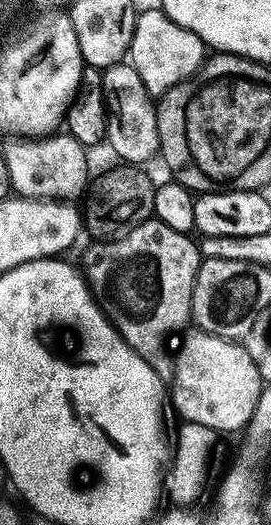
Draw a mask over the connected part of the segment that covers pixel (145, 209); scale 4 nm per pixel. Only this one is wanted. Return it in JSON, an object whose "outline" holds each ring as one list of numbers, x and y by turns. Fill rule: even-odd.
{"outline":[[118,164,115,170,106,170,99,178,97,175,93,179,85,199,84,226,85,229,90,229,98,240,113,240,142,222,151,221,156,182,142,170,145,169,134,164]]}

